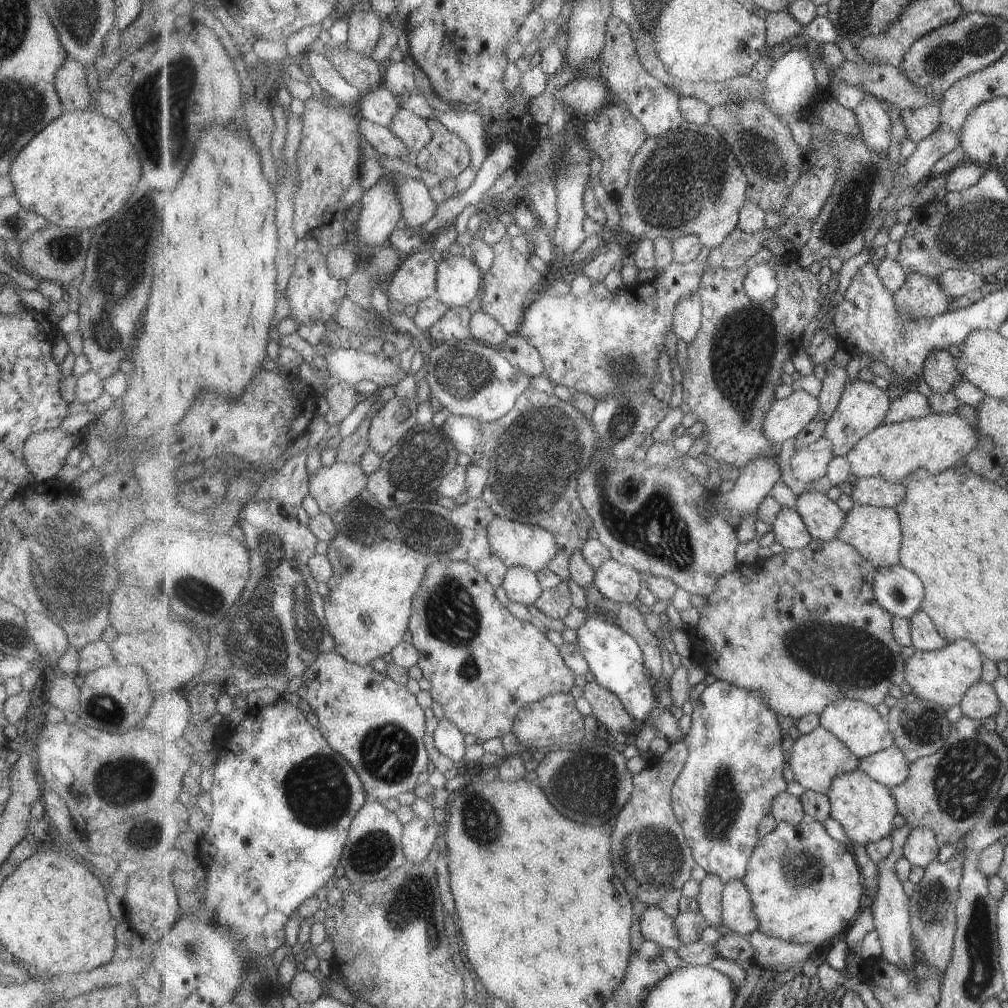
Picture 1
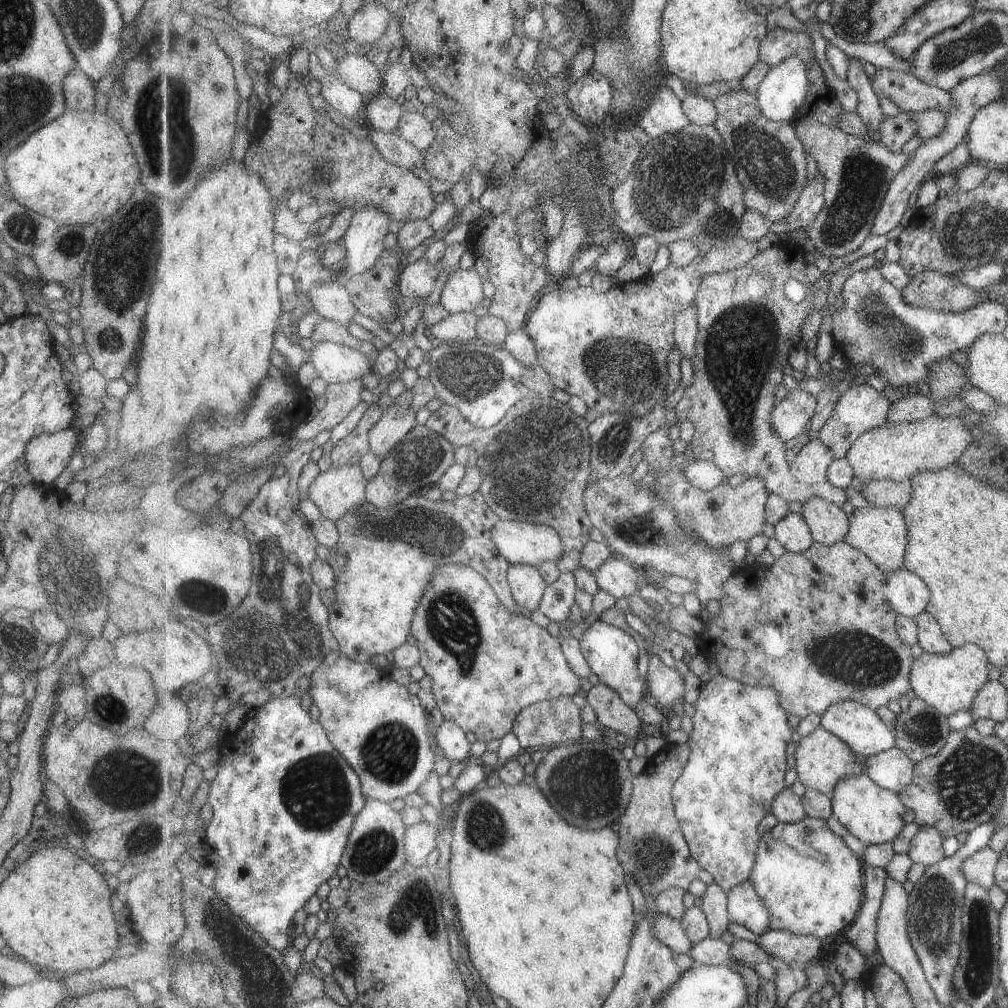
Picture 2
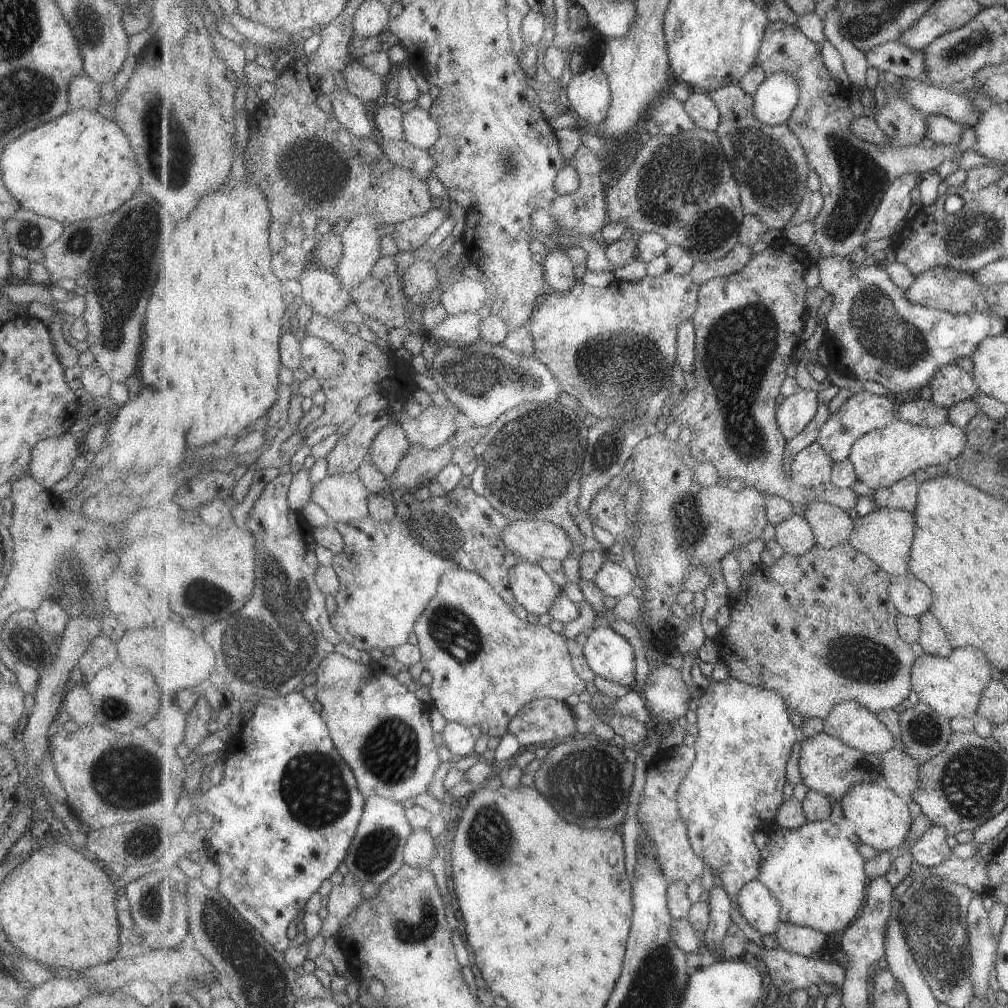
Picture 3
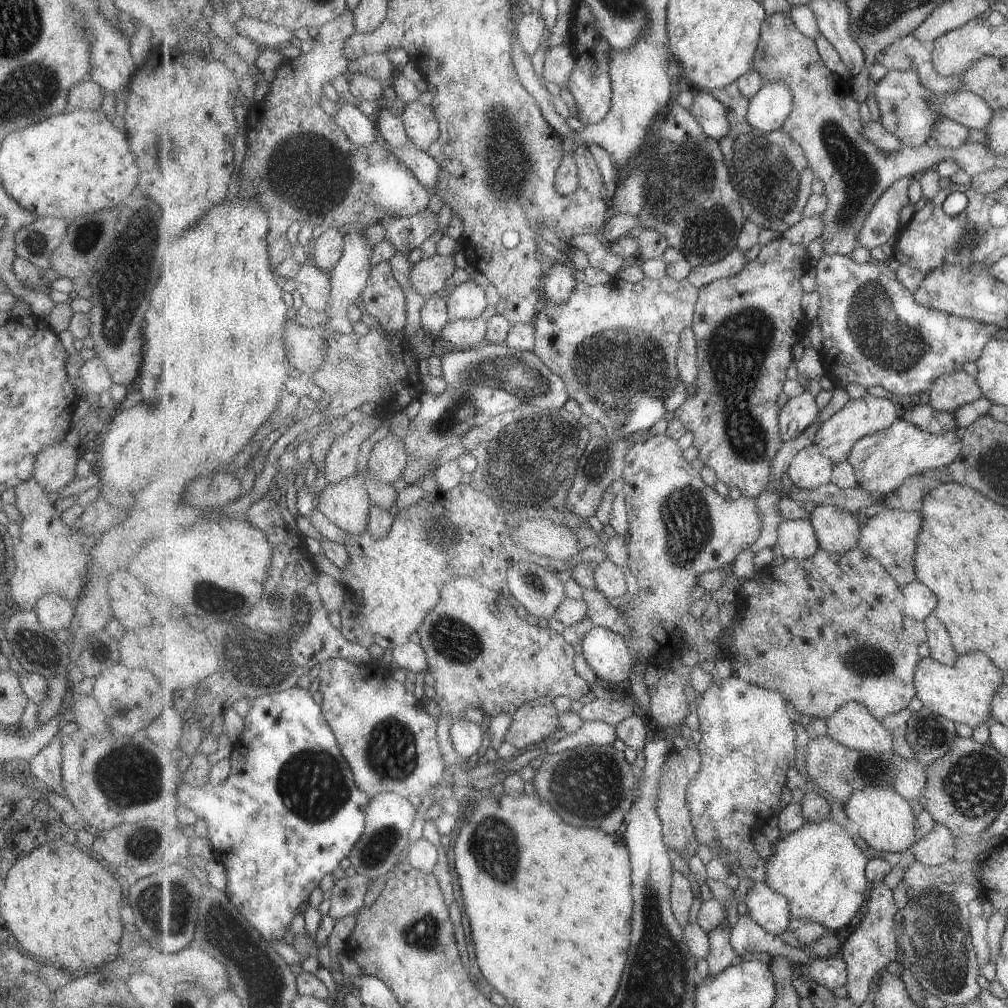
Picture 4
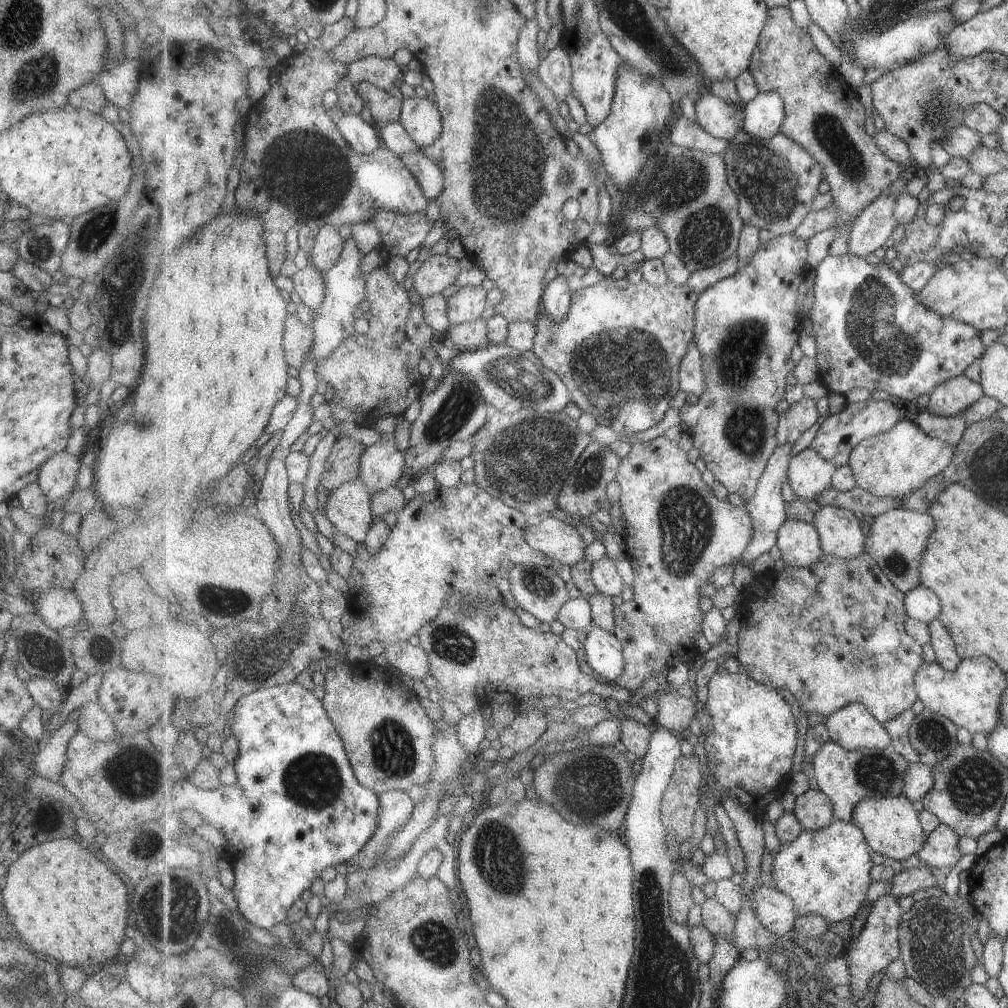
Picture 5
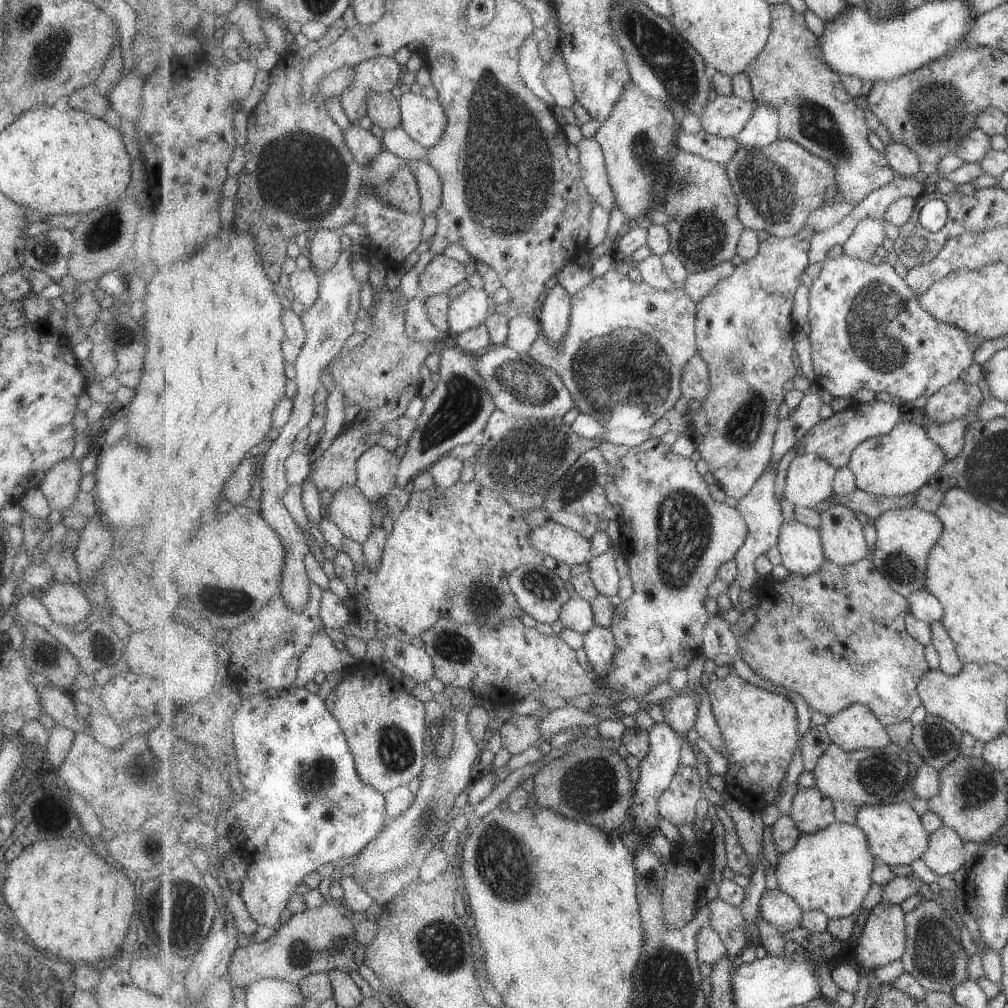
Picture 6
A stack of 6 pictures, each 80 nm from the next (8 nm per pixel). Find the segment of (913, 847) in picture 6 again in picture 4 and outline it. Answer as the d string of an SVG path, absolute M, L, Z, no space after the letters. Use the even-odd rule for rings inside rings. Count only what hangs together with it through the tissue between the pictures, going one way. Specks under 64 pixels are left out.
M868 787L865 790L856 792L846 804L844 820L854 827L856 832L867 842L868 846L881 852L904 852L907 849L911 849L920 839L916 833L918 829L916 827L917 817L913 814L909 799L903 798L893 787Z

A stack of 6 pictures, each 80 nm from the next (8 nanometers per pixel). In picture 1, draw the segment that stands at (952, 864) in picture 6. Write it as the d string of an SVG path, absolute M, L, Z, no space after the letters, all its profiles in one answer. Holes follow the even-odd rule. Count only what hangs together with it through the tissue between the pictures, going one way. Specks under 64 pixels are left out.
M915 827L904 844L904 856L912 865L926 869L939 856L940 842L929 827Z

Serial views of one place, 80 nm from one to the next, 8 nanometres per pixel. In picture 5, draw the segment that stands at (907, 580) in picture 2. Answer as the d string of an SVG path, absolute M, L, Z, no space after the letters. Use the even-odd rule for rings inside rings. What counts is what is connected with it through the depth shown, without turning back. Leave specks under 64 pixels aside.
M923 584L905 593L908 616L918 621L930 623L940 615L942 604L939 595Z

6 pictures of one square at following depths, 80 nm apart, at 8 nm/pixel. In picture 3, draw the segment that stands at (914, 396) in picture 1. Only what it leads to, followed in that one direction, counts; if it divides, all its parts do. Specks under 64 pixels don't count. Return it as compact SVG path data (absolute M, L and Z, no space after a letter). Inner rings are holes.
M920 398L898 405L896 416L902 421L926 427L939 426L950 420L948 409L937 406L932 399Z

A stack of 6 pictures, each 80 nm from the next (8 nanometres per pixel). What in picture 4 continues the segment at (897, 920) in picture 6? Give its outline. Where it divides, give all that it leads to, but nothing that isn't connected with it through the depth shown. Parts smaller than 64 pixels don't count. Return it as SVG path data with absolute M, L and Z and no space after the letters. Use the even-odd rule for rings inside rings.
M884 881L872 885L867 898L867 908L864 918L846 939L841 950L841 956L848 964L847 998L857 1006L861 1006L869 998L869 986L873 976L879 970L884 970L889 962L898 961L901 952L895 927L901 906L894 897L894 890Z

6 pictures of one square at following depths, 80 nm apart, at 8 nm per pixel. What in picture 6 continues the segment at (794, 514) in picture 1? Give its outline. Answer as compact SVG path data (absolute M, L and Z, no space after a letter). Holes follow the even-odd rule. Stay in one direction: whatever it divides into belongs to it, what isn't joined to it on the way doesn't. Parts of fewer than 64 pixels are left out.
M797 520L782 526L778 545L782 564L791 573L813 574L827 560L821 531Z

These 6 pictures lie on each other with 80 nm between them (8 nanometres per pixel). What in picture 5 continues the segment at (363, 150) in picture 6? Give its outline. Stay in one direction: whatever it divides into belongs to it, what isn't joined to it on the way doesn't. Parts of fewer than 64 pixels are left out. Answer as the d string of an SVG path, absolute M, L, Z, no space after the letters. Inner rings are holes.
M344 113L337 120L337 126L350 145L361 155L374 153L383 146L380 130L373 122L365 122L363 116Z

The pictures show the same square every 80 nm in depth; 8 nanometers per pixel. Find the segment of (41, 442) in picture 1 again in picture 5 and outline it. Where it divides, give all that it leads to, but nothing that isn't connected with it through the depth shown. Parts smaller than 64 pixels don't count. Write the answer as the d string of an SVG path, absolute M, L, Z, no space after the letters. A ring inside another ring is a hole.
M63 449L47 457L46 461L38 466L36 483L48 502L54 502L71 490L76 484L79 465L80 459Z

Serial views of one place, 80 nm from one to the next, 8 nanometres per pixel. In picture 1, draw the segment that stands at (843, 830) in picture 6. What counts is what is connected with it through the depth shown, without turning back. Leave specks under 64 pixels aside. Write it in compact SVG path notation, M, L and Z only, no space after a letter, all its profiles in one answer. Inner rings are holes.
M812 819L802 823L780 822L770 833L760 838L753 851L745 884L755 902L755 914L760 920L761 932L794 943L811 943L821 946L833 936L841 934L853 924L863 909L863 884L859 862L851 846L831 838L822 822Z

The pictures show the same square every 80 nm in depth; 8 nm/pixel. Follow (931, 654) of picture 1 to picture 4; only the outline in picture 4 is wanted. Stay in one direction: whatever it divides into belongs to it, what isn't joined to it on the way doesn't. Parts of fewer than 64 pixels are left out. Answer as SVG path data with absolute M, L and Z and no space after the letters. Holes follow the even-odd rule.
M981 651L959 655L957 662L951 666L939 662L933 657L920 660L916 670L916 689L923 706L931 708L937 714L953 722L960 722L971 727L978 724L990 724L990 702L996 690L1002 685L1002 671L991 664L992 660Z

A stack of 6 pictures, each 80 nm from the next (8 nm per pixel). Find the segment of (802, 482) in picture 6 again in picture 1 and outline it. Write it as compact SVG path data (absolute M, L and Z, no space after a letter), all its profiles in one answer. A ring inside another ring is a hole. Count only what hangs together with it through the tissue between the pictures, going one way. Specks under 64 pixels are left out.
M825 436L810 445L805 443L791 457L792 476L803 483L827 476L829 463L835 457L833 447Z

